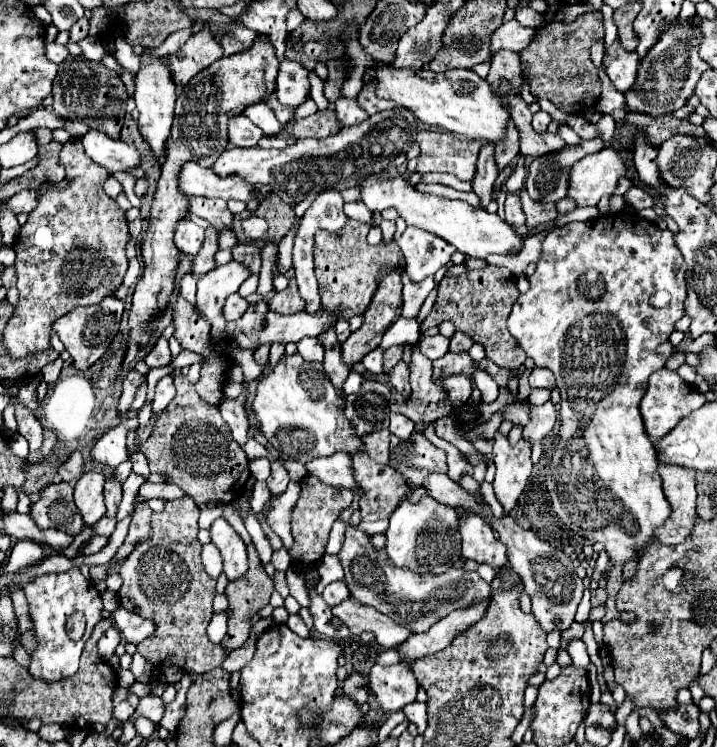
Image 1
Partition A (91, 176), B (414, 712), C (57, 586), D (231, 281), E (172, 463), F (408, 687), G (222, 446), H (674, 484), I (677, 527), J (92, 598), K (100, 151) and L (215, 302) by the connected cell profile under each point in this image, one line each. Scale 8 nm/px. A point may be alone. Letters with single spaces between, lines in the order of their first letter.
A
B
C J
D L
E G
F
H I
K

